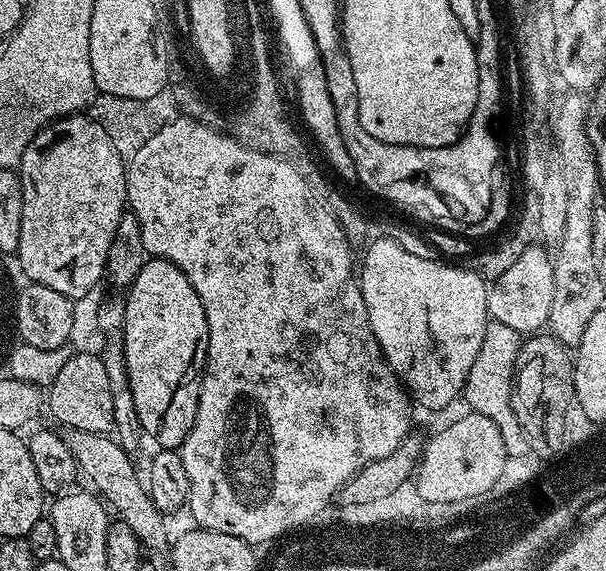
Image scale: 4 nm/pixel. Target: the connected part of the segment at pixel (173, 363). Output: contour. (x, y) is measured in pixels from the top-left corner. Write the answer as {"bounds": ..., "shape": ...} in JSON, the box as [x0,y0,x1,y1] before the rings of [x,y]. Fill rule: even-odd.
{"bounds":[125,257,209,450],"shape":[[[150,257],[146,261],[145,267],[139,272],[139,276],[135,276],[135,280],[127,287],[127,297],[125,301],[125,354],[127,376],[130,378],[131,395],[134,396],[135,412],[138,413],[140,429],[149,433],[158,443],[158,447],[166,450],[177,450],[185,443],[187,432],[191,432],[191,424],[195,424],[195,412],[199,404],[199,388],[201,387],[201,374],[205,371],[205,357],[207,356],[207,344],[209,343],[209,333],[207,332],[207,316],[203,312],[203,304],[199,300],[199,296],[195,292],[195,288],[191,288],[191,280],[187,280],[187,276],[183,271],[174,264],[167,261],[166,258]]]}

